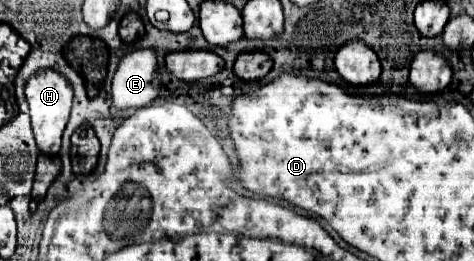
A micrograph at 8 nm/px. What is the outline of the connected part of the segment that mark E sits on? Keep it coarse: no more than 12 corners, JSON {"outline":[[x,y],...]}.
{"outline":[[153,49],[127,53],[113,77],[119,111],[151,105],[159,95]]}

